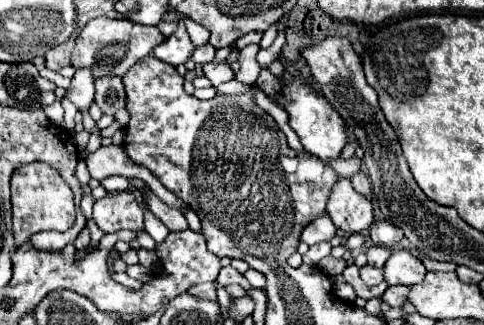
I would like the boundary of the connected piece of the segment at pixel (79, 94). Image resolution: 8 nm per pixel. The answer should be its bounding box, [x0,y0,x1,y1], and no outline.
[65,70,93,110]

